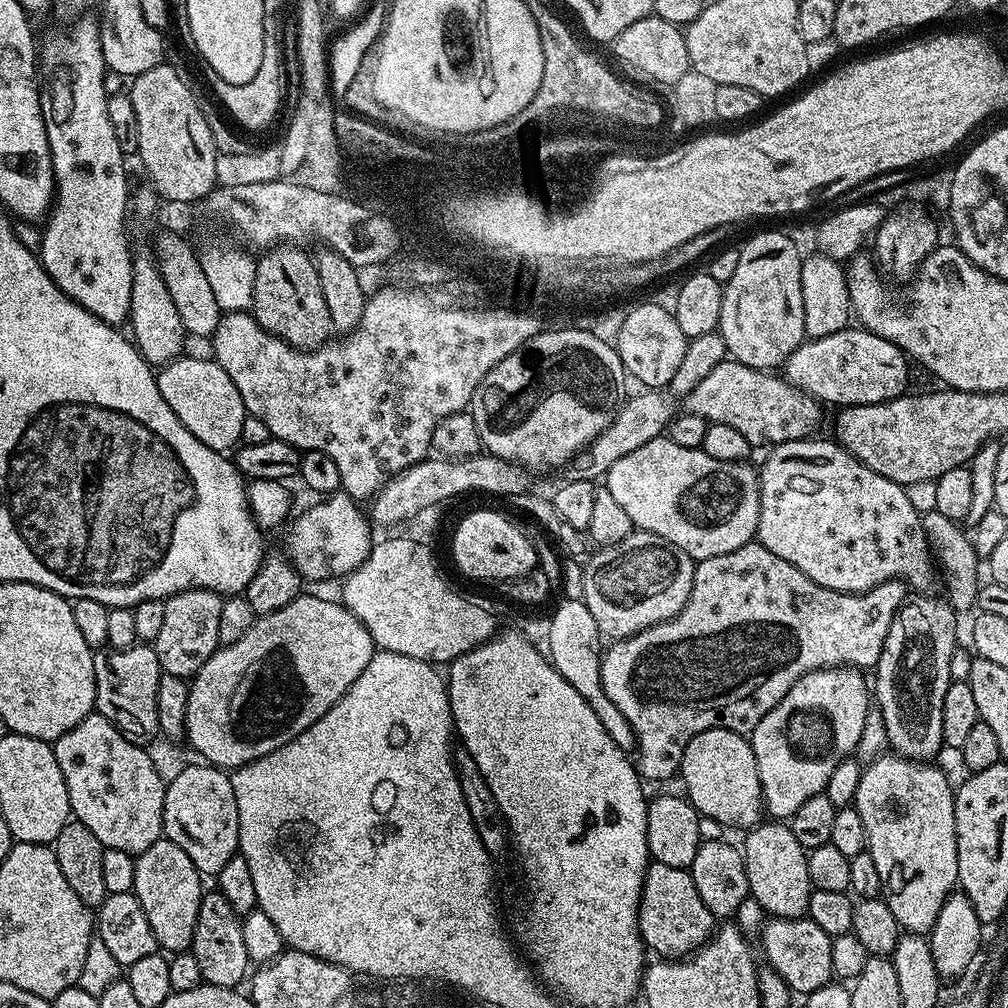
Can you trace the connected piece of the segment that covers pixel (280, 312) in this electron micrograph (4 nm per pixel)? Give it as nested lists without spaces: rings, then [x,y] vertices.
[[[281,242],[267,249],[261,255],[264,257],[256,260],[250,312],[267,332],[282,338],[292,348],[311,350],[328,343],[334,331],[321,283],[318,282],[318,270],[313,264],[313,257],[304,251],[303,247]]]

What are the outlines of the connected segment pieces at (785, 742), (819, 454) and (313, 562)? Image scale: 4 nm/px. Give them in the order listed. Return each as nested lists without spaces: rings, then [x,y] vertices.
[[[841,666],[838,668],[819,668],[813,672],[808,672],[802,678],[798,678],[790,686],[788,693],[782,698],[782,702],[778,702],[768,711],[762,718],[762,722],[758,722],[758,726],[750,733],[752,741],[752,750],[754,758],[758,764],[758,778],[762,786],[762,794],[764,795],[764,807],[767,815],[772,818],[790,818],[794,814],[794,810],[798,810],[798,806],[802,806],[802,802],[806,802],[806,798],[821,795],[825,791],[827,783],[830,780],[830,774],[833,774],[834,768],[844,759],[849,757],[856,751],[856,743],[862,734],[862,725],[866,720],[866,714],[870,707],[870,684],[864,681],[865,673],[859,668],[850,668]]]
[[[805,438],[775,445],[769,451],[772,453],[765,458],[764,465],[759,465],[760,513],[758,514],[755,539],[762,546],[766,546],[766,550],[770,550],[770,554],[778,554],[778,558],[782,558],[785,562],[790,562],[790,566],[802,570],[802,574],[806,574],[806,578],[818,582],[818,586],[826,586],[839,592],[865,592],[887,580],[902,580],[906,581],[909,589],[927,589],[924,587],[932,580],[934,561],[927,546],[926,534],[923,533],[922,522],[920,521],[921,513],[916,512],[914,506],[910,506],[910,498],[905,485],[890,482],[890,478],[882,478],[882,474],[874,474],[874,470],[870,470],[870,466],[858,462],[858,458],[850,455],[846,449],[836,443],[835,439],[816,439],[820,438]]]
[[[332,494],[321,500],[324,500],[321,504],[306,509],[296,521],[291,521],[292,537],[288,540],[288,548],[292,551],[290,559],[305,581],[349,576],[368,556],[374,543],[369,517],[360,513],[361,507],[351,496]]]

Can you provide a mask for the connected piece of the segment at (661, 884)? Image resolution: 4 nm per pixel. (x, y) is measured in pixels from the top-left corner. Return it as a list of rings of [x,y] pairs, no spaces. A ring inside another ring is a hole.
[[[649,863],[640,895],[638,926],[640,939],[660,958],[679,958],[695,952],[710,939],[717,927],[717,917],[702,902],[691,871],[678,866]]]

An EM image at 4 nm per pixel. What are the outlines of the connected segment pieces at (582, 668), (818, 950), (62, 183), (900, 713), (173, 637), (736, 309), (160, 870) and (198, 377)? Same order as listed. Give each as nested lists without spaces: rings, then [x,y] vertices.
[[[583,599],[560,600],[560,604],[555,608],[548,624],[548,648],[546,652],[552,664],[560,674],[574,688],[578,694],[586,698],[587,705],[590,706],[606,730],[614,744],[620,749],[630,752],[636,747],[636,735],[622,712],[610,698],[607,698],[605,691],[602,690],[600,658],[601,653],[597,649],[602,641],[602,633],[594,619],[594,614],[590,613],[589,607]]]
[[[781,916],[765,919],[758,941],[764,947],[764,956],[768,959],[767,967],[778,973],[793,993],[807,994],[833,983],[834,977],[830,966],[832,937],[812,920],[791,920]]]
[[[76,22],[71,25],[72,33],[69,36],[56,36],[48,45],[42,48],[42,72],[48,75],[48,88],[46,84],[46,96],[52,99],[52,112],[50,108],[50,123],[48,124],[48,141],[50,142],[50,150],[52,151],[52,169],[56,175],[56,194],[54,203],[50,209],[50,215],[47,217],[46,223],[43,225],[44,237],[40,240],[40,248],[38,247],[38,255],[40,263],[43,264],[48,272],[48,277],[68,295],[71,300],[78,302],[86,310],[90,310],[90,314],[97,316],[102,322],[113,326],[123,325],[128,318],[130,310],[130,290],[132,289],[132,261],[134,252],[128,249],[128,236],[124,233],[124,215],[130,212],[130,187],[128,188],[128,172],[124,169],[124,160],[126,153],[120,149],[118,138],[114,134],[114,128],[110,126],[110,118],[106,114],[106,106],[108,105],[108,97],[104,94],[104,59],[102,58],[102,48],[100,46],[100,29],[95,23],[80,24]]]
[[[916,594],[905,599],[890,622],[882,654],[874,675],[874,704],[886,722],[888,748],[907,760],[928,762],[942,748],[942,698],[953,678],[950,658],[956,649],[954,624],[956,612],[947,599]]]
[[[191,588],[164,601],[162,630],[158,630],[154,641],[161,673],[185,678],[195,676],[206,658],[212,656],[220,644],[218,618],[222,618],[224,602],[225,597],[219,592],[211,592],[205,588]]]
[[[764,230],[744,244],[741,243],[740,261],[734,276],[726,283],[720,327],[718,329],[731,359],[760,371],[779,369],[798,345],[805,340],[805,307],[802,306],[801,262],[803,260],[797,244],[786,234]]]
[[[167,838],[155,840],[147,850],[135,857],[135,862],[132,891],[135,892],[138,902],[146,914],[146,922],[150,922],[150,930],[154,930],[157,945],[168,954],[191,949],[194,938],[194,922],[198,920],[198,910],[200,909],[202,873],[194,866],[194,862],[190,862],[186,850],[182,850],[174,841]]]
[[[180,355],[156,372],[156,388],[162,398],[166,398],[166,406],[174,410],[178,422],[186,426],[197,444],[210,446],[215,452],[227,453],[241,443],[240,435],[246,415],[242,394],[238,394],[238,386],[230,382],[230,374],[226,374],[215,359],[203,360],[200,356],[188,355]]]

